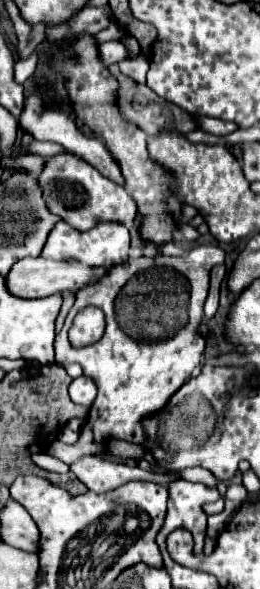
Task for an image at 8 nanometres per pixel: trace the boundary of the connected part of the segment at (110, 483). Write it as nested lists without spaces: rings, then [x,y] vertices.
[[[87,456],[71,464],[71,472],[93,492],[103,494],[109,490],[115,490],[117,486],[123,486],[131,480],[151,481],[161,485],[168,485],[173,480],[179,480],[179,472],[157,473],[145,472],[139,466],[123,464],[105,460],[99,456]]]

